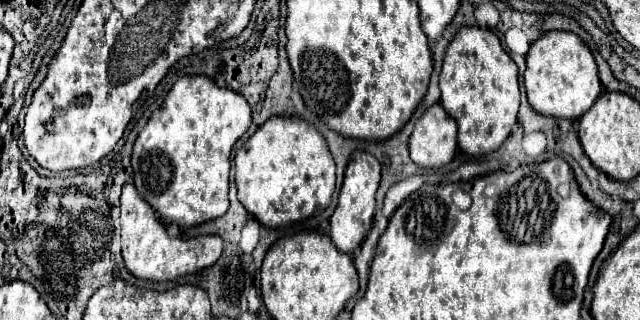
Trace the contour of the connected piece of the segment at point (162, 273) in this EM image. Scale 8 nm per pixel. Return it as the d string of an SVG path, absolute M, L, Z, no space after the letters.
M127 180L121 194L121 252L125 268L135 278L151 282L169 282L179 276L213 266L223 252L223 240L215 234L197 238L171 238L165 226L155 216L153 208L137 194L133 180Z

